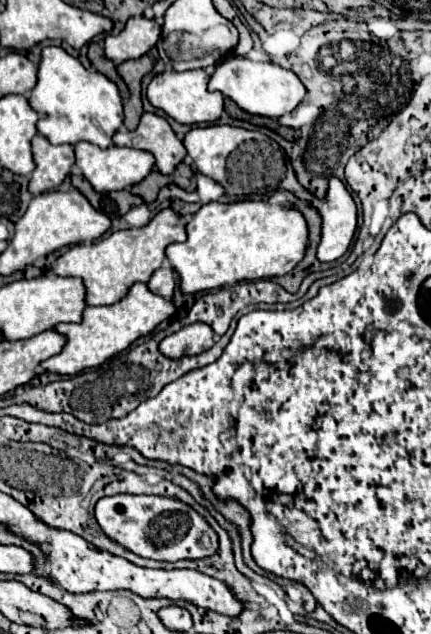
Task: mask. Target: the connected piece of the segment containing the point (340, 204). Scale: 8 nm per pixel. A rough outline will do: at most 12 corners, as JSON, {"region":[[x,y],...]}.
{"region":[[338,178],[324,200],[294,192],[322,216],[316,258],[338,260],[356,232],[356,204]]}

